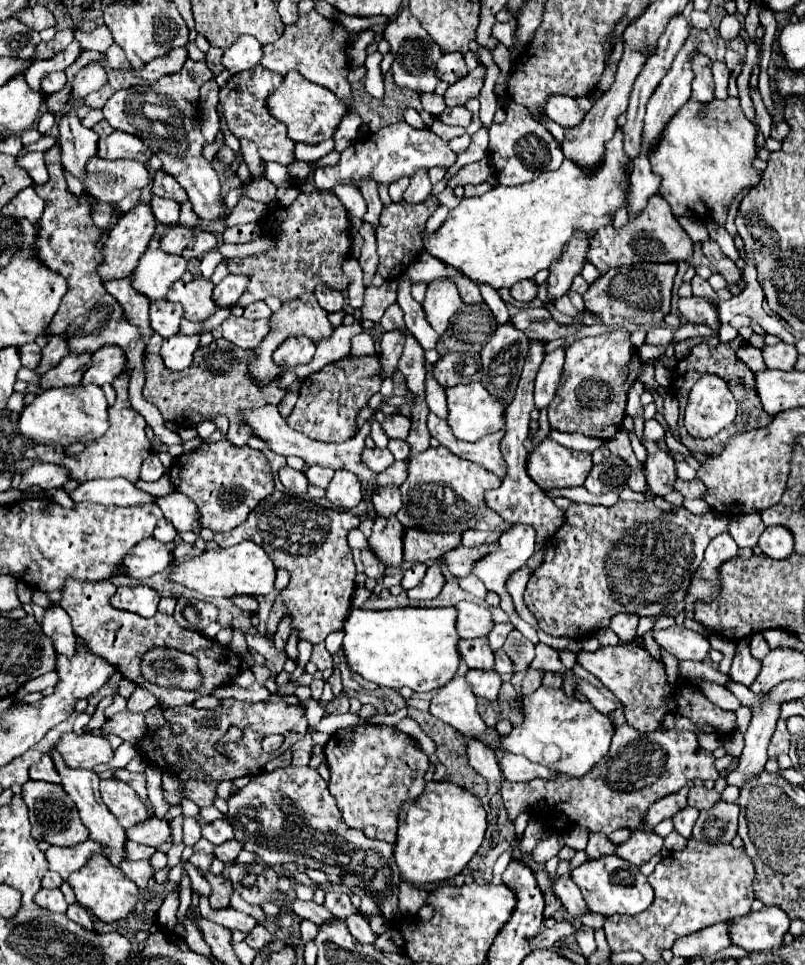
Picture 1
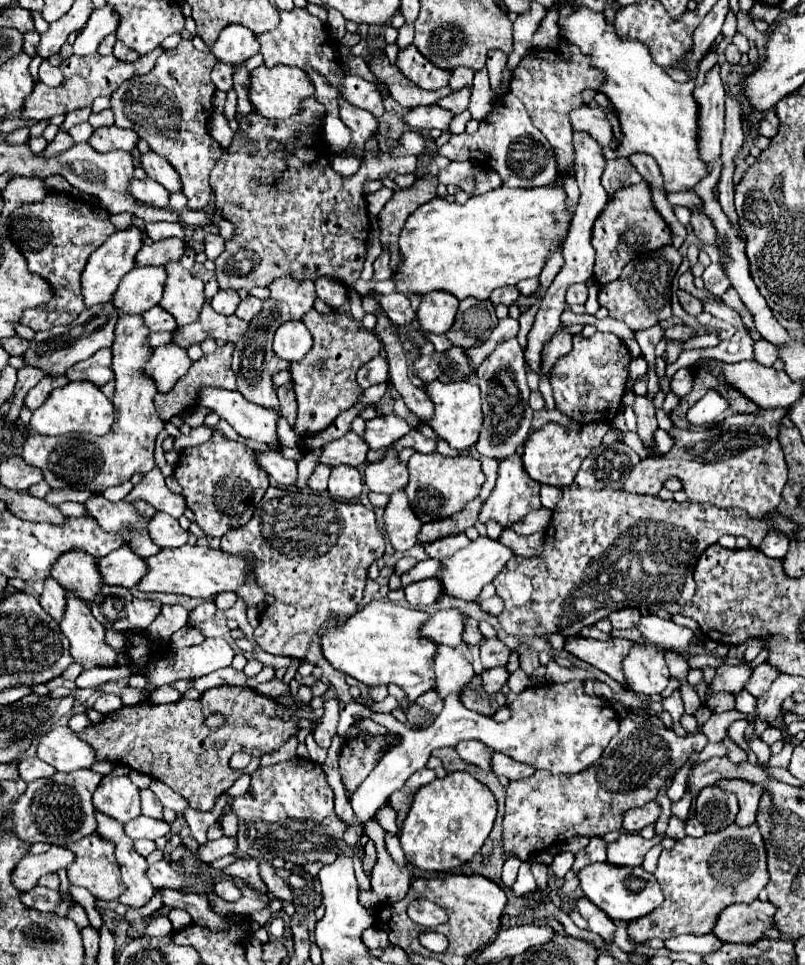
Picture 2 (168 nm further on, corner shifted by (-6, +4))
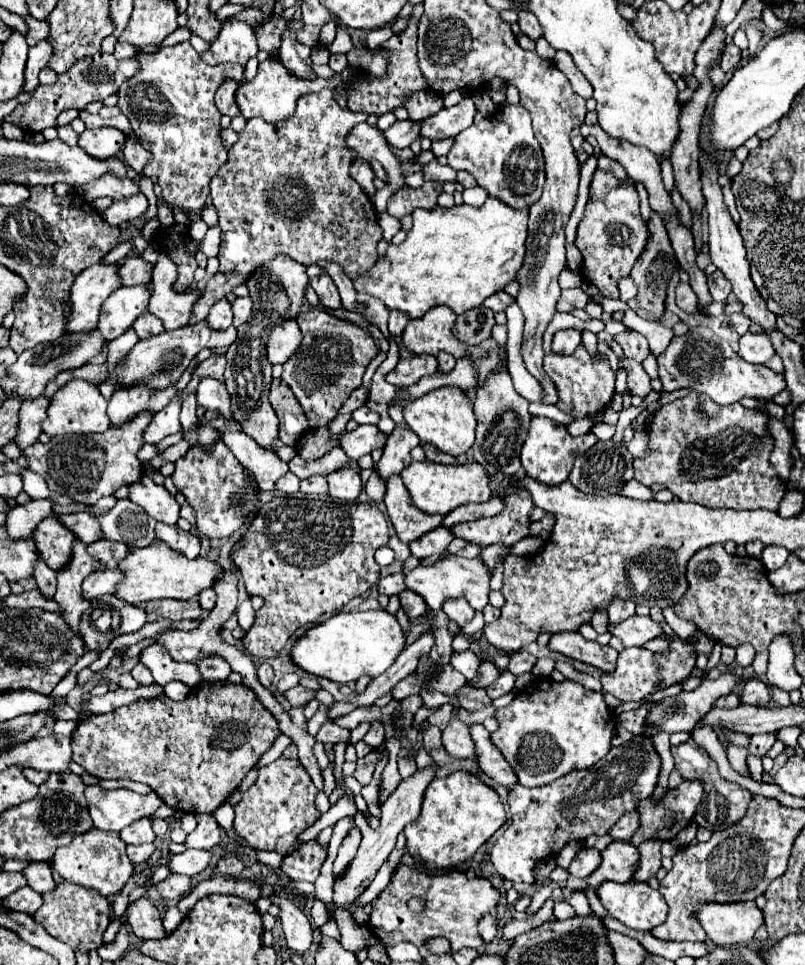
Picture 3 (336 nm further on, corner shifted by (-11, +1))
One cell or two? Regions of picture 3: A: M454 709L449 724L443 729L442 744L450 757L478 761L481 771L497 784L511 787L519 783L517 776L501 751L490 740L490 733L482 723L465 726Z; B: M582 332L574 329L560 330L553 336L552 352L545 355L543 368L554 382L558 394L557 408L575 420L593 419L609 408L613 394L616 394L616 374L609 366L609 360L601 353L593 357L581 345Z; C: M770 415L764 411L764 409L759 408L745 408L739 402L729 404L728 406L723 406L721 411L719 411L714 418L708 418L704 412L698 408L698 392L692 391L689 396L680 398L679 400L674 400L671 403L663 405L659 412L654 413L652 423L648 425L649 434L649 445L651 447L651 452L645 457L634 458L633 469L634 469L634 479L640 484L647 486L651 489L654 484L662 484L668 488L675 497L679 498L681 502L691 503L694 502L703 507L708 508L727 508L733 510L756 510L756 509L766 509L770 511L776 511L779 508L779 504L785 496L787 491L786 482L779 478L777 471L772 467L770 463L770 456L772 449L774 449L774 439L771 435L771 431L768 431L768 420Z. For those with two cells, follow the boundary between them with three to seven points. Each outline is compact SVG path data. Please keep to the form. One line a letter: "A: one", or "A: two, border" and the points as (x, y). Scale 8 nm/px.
A: two, border (468, 728), (470, 738), (474, 743), (476, 760)
B: two, border (580, 345), (571, 352), (553, 353)
C: one

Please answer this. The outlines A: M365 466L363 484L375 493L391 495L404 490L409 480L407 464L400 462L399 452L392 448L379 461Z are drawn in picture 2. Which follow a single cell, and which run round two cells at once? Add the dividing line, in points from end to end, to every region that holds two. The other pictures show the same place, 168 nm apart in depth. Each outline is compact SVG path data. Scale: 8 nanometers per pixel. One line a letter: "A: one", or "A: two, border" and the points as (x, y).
A: one

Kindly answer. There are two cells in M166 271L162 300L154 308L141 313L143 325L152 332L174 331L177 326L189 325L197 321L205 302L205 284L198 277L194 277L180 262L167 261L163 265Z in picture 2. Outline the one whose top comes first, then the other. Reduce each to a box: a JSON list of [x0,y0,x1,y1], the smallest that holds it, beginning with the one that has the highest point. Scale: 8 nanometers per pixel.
[[158,261,205,326],[141,305,177,332]]

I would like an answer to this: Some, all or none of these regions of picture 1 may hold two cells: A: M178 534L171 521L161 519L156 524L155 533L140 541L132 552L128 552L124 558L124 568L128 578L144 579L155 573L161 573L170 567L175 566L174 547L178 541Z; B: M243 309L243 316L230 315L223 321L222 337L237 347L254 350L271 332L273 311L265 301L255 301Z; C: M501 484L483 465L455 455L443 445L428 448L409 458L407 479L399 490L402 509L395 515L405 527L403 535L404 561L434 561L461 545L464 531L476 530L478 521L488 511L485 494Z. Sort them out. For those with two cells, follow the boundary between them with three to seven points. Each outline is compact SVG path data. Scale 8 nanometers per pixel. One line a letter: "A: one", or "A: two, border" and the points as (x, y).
A: two, border (153, 535), (156, 539), (164, 542), (177, 539)
B: two, border (243, 316), (250, 319), (270, 318)
C: two, border (405, 528), (417, 528), (428, 532), (456, 532), (460, 534)

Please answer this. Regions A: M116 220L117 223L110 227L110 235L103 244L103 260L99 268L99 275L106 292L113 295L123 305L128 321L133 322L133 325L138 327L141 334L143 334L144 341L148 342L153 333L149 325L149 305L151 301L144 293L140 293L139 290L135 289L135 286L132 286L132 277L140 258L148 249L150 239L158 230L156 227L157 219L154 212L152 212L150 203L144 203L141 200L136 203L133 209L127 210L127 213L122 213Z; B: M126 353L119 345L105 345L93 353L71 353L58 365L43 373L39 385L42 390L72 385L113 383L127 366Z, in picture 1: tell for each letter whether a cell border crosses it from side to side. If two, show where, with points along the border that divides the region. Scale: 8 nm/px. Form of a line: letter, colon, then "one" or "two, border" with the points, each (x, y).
A: two, border (132, 274), (127, 274), (120, 278), (109, 278), (103, 282)
B: two, border (92, 353), (91, 362), (82, 375), (81, 383)

